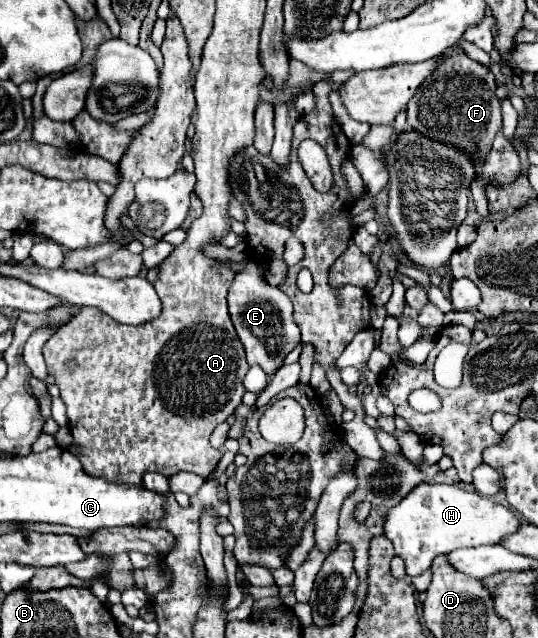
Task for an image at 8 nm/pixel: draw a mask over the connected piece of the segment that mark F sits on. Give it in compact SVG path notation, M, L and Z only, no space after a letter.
M454 46L442 54L438 68L412 96L408 104L408 126L440 142L464 148L472 156L478 156L482 164L492 148L494 136L502 130L500 100L494 96L494 88L496 78L490 68L468 58L460 46Z

